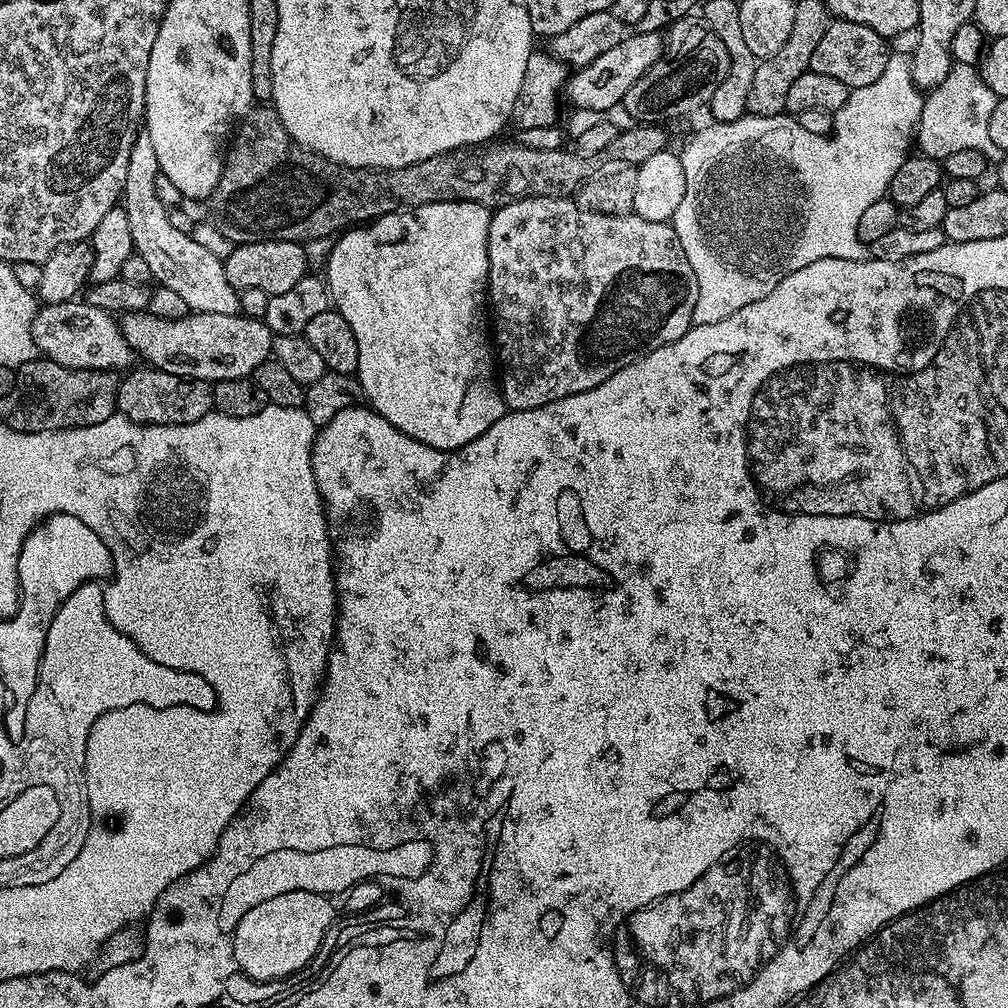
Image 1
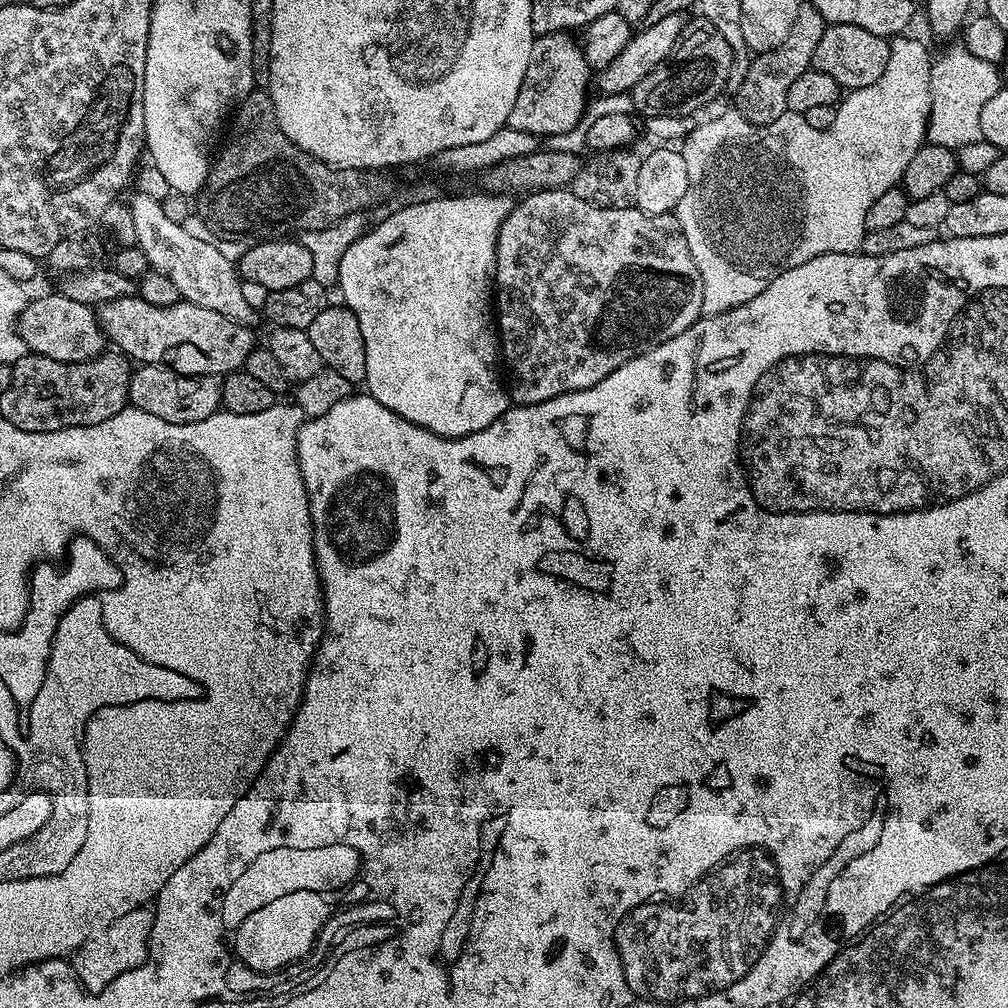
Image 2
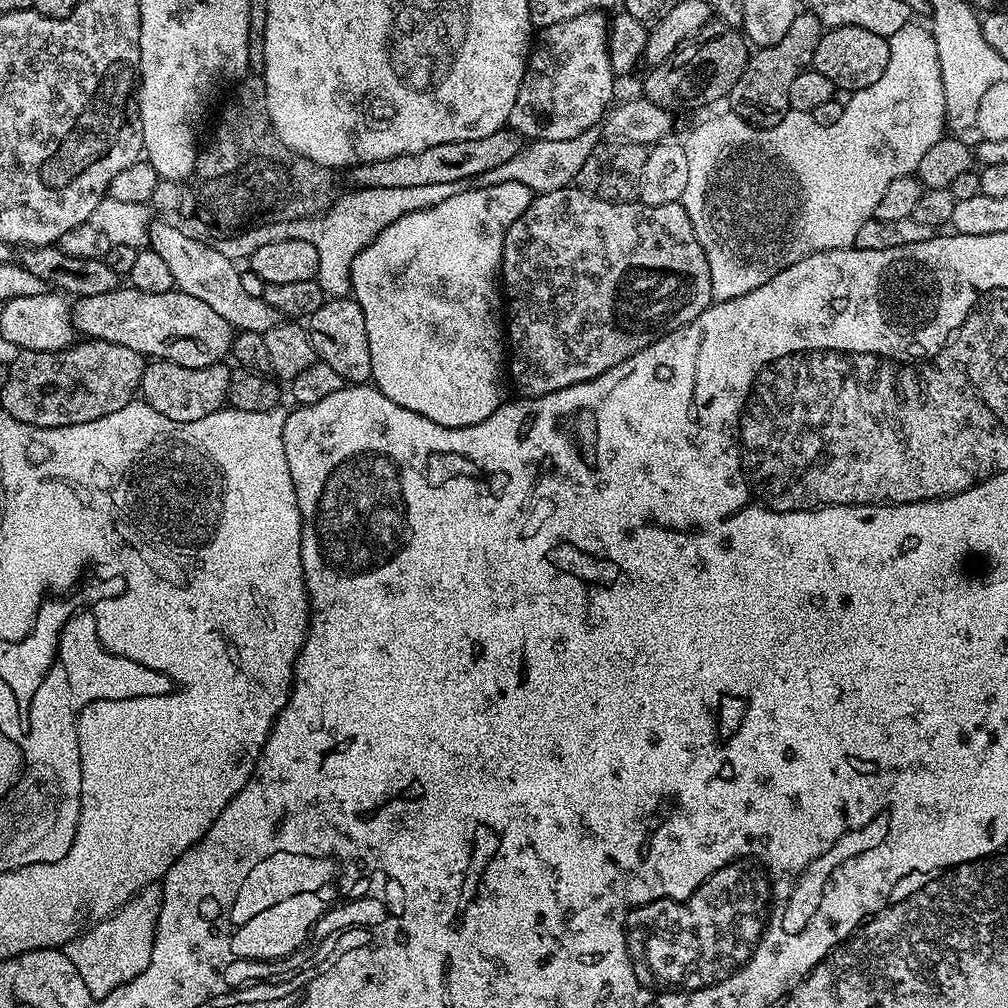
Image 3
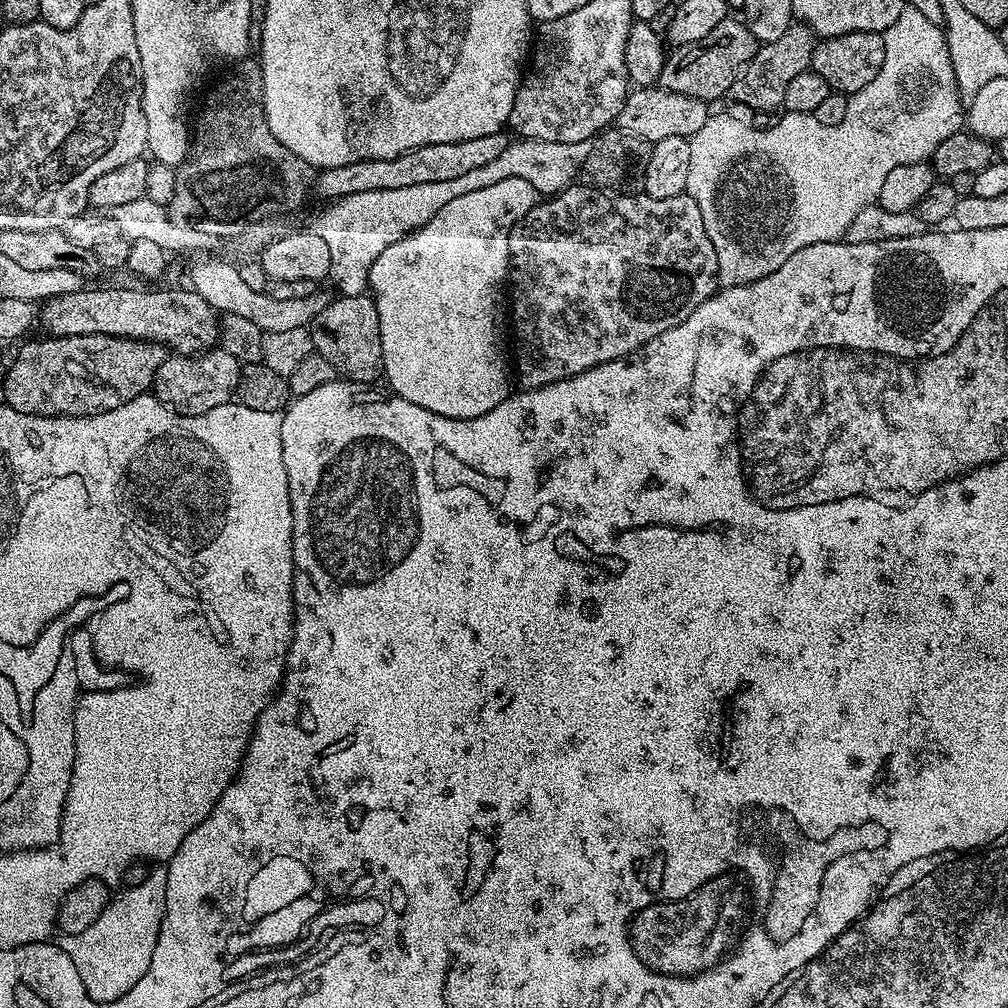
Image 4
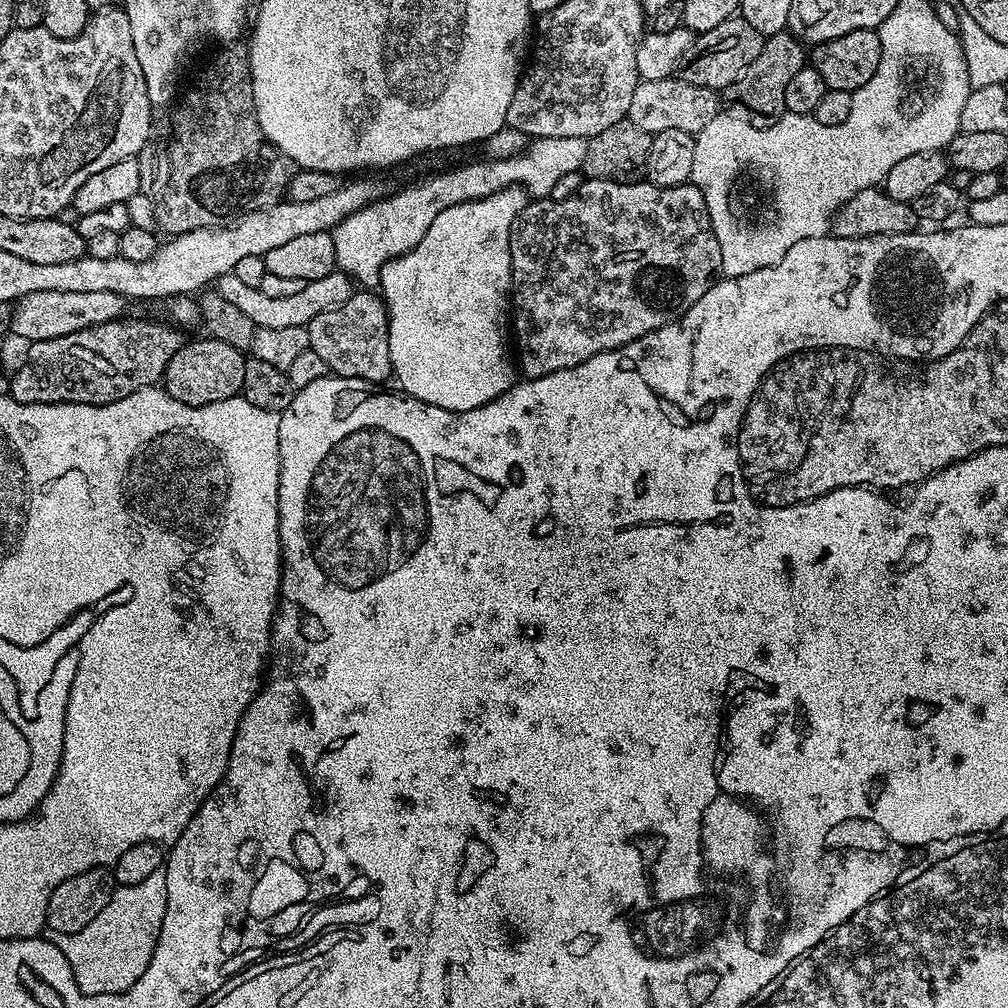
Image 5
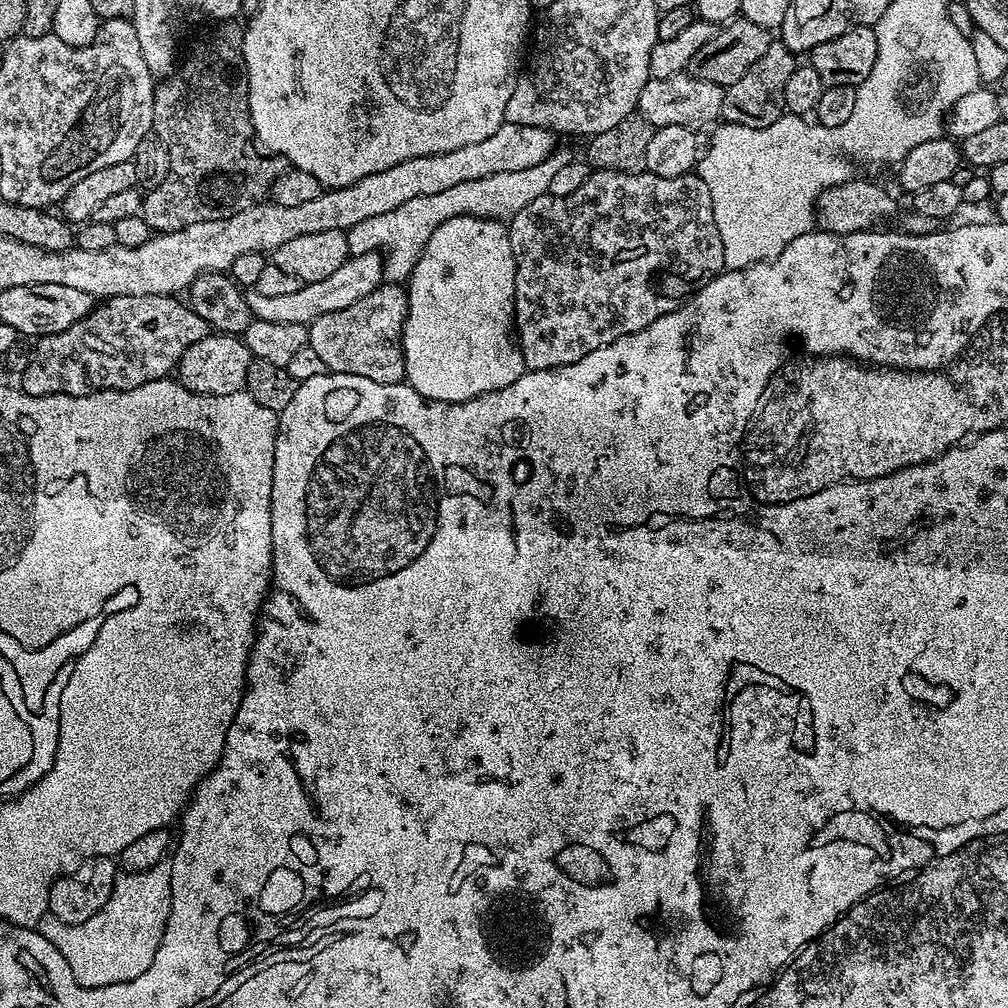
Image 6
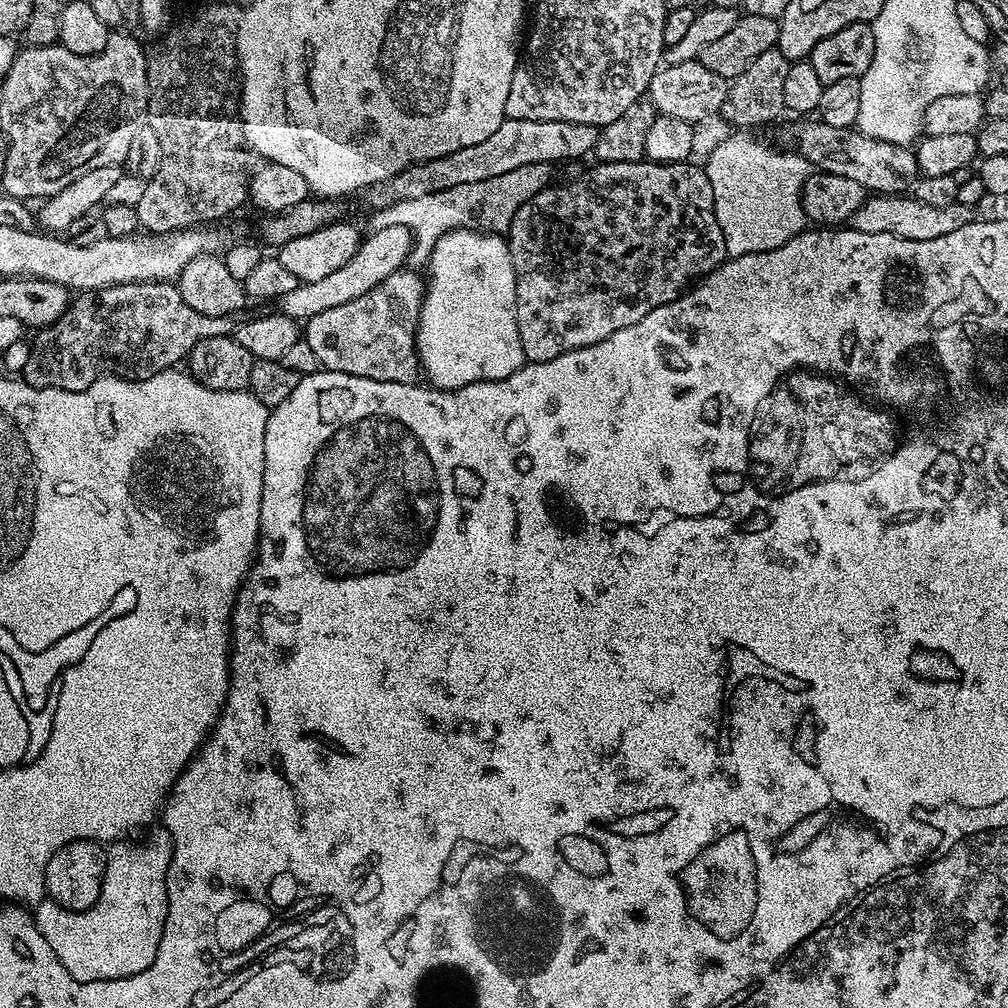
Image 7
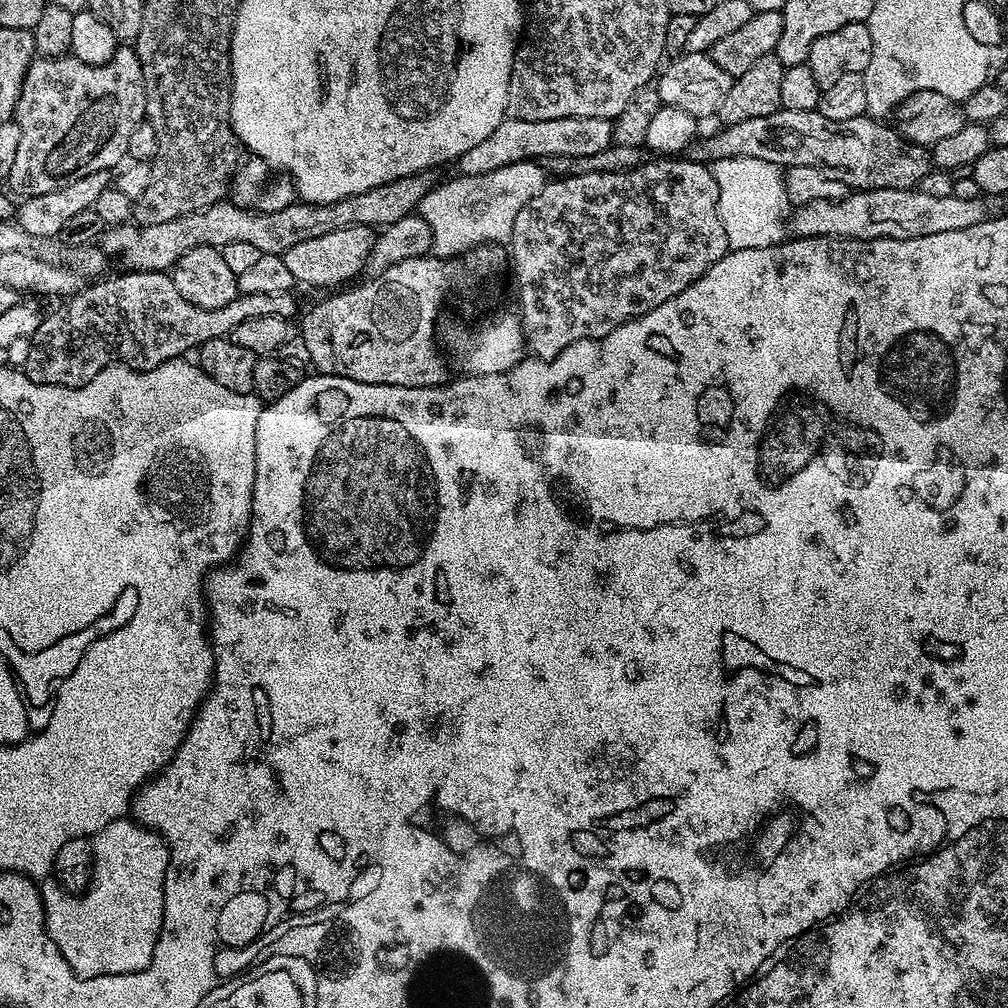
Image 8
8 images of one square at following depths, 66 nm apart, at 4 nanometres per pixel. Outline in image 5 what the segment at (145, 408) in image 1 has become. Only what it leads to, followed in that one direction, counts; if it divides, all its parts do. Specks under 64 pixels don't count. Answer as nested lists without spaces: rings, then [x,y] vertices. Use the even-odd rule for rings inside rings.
[[[189,339],[184,343],[174,358],[170,358],[162,377],[164,391],[191,408],[201,408],[210,402],[222,402],[231,396],[239,396],[244,387],[245,353],[221,340],[203,339]]]

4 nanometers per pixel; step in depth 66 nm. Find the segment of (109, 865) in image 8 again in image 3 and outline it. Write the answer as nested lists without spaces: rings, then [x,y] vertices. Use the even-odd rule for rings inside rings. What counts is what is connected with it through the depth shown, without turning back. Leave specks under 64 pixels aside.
[[[148,888],[136,904],[128,904],[116,920],[108,920],[108,924],[100,924],[92,936],[84,936],[80,944],[72,944],[72,948],[62,948],[62,951],[70,958],[70,962],[76,960],[74,970],[82,978],[89,997],[101,1000],[109,996],[113,990],[129,984],[146,966],[155,950],[154,938],[158,926],[158,914],[162,910],[162,894],[164,891],[156,892],[156,888]]]

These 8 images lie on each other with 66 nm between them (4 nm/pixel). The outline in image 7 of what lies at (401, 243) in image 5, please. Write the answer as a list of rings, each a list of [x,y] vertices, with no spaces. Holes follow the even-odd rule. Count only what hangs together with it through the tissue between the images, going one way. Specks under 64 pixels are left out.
[[[531,164],[518,166],[518,170],[510,170],[506,174],[498,174],[494,178],[486,178],[482,182],[466,182],[462,186],[450,186],[450,190],[438,190],[438,194],[425,194],[423,198],[398,200],[379,210],[373,211],[373,229],[388,226],[406,226],[412,235],[412,249],[408,254],[407,267],[420,270],[431,261],[432,251],[442,238],[442,234],[453,232],[455,228],[474,228],[478,232],[489,234],[507,233],[514,222],[514,214],[534,194],[549,187],[548,180],[554,172],[551,164]]]

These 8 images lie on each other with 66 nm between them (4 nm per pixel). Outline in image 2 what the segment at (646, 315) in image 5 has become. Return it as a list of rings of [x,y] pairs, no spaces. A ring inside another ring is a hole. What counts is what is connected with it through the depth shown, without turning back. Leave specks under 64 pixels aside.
[[[547,188],[544,192],[529,192],[521,202],[513,203],[510,214],[502,222],[498,230],[496,243],[496,270],[494,273],[494,308],[498,313],[498,340],[502,345],[502,356],[512,367],[516,376],[507,377],[506,387],[513,405],[537,404],[550,398],[558,398],[558,394],[566,394],[574,390],[586,390],[606,374],[614,374],[622,362],[630,362],[638,354],[650,351],[654,346],[674,338],[674,334],[682,334],[704,312],[702,306],[702,274],[698,274],[698,266],[694,266],[694,258],[690,254],[690,246],[686,246],[686,234],[680,229],[673,213],[646,214],[641,208],[626,209],[603,208],[576,197],[568,188]]]

